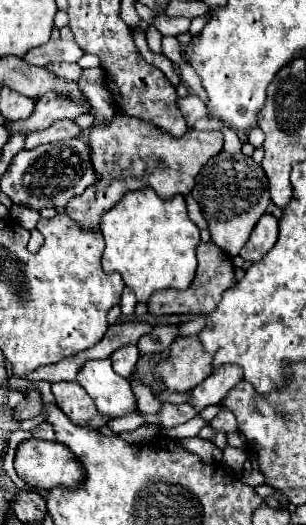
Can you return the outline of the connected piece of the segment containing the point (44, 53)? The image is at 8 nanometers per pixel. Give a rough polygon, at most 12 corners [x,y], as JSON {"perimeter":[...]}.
{"perimeter":[[50,39],[22,59],[46,67],[76,63],[84,51],[74,41]]}

